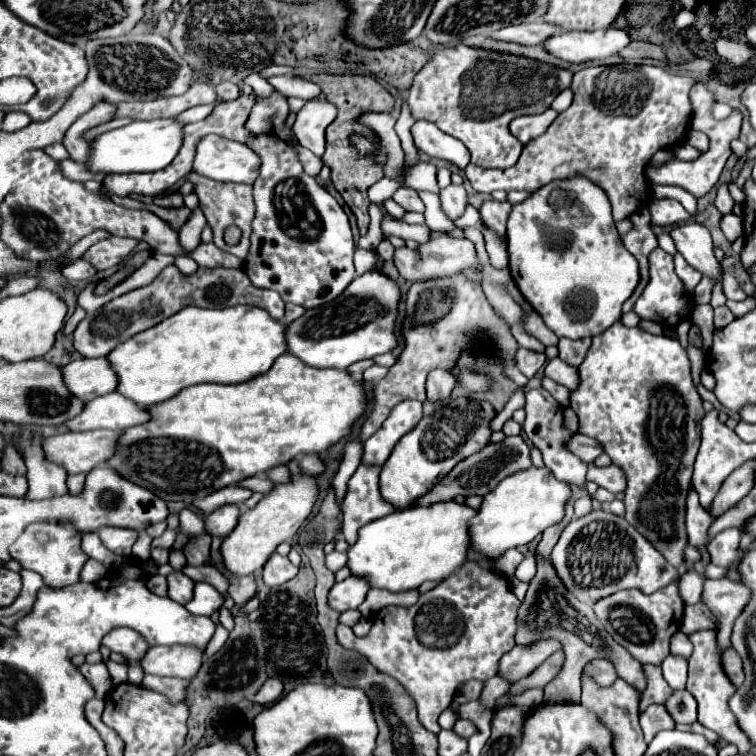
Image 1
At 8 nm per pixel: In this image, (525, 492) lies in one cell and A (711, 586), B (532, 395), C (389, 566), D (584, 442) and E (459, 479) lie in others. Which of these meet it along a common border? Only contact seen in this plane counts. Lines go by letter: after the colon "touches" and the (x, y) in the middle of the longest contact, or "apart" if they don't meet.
A: apart
B: touches (555, 476)
C: touches (469, 529)
D: apart
E: touches (507, 476)

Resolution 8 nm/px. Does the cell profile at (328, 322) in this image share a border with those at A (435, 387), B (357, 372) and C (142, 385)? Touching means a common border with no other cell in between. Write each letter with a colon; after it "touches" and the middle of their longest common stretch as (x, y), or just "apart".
A: apart
B: touches (358, 361)
C: touches (286, 338)

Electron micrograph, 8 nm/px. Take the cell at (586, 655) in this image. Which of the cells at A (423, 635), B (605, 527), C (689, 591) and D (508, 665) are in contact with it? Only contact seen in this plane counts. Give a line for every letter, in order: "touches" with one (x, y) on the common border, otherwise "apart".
A: touches (516, 623)
B: touches (566, 586)
C: apart
D: touches (542, 638)

